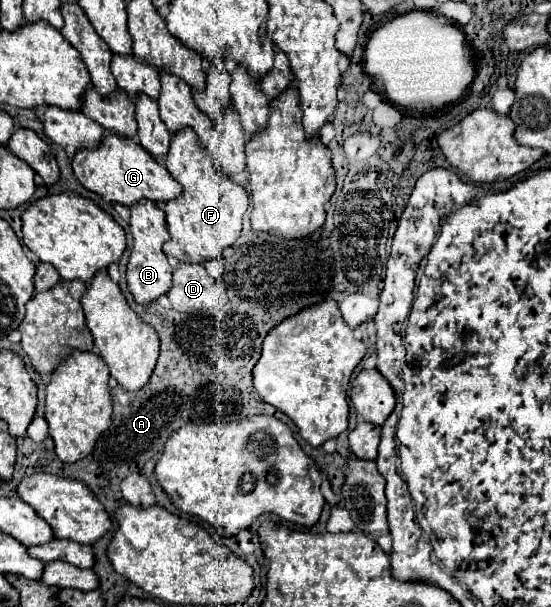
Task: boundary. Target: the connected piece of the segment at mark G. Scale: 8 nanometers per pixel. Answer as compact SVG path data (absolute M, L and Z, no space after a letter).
M104 132L104 144L100 144L96 152L76 152L72 168L76 178L88 190L100 194L108 202L120 202L124 206L132 206L142 198L150 198L160 204L180 196L182 192L180 184L172 180L172 174L166 170L162 160L156 160L138 142L124 140L124 136L116 136L114 132Z

